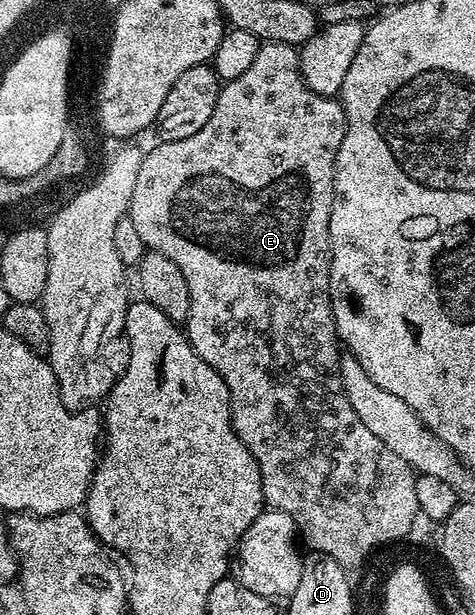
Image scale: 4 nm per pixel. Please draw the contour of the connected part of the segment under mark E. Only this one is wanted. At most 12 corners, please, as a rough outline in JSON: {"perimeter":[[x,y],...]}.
{"perimeter":[[265,41],[127,217],[264,504],[346,566],[417,474],[340,378],[344,107]]}

